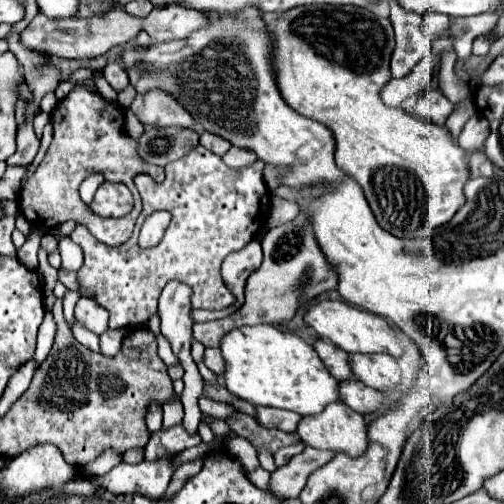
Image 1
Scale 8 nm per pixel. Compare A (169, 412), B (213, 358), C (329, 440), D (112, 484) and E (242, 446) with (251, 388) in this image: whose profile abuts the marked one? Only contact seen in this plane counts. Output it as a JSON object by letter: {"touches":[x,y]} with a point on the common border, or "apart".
{"A":"apart","B":{"touches":[224,361]},"C":{"touches":[323,409]},"D":"apart","E":"apart"}

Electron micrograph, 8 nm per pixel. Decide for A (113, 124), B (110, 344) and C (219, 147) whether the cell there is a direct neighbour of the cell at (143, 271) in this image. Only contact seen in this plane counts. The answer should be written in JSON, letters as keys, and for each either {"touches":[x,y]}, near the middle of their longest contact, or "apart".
{"A":{"touches":[138,214]},"B":{"touches":[118,328]},"C":{"touches":[210,150]}}

